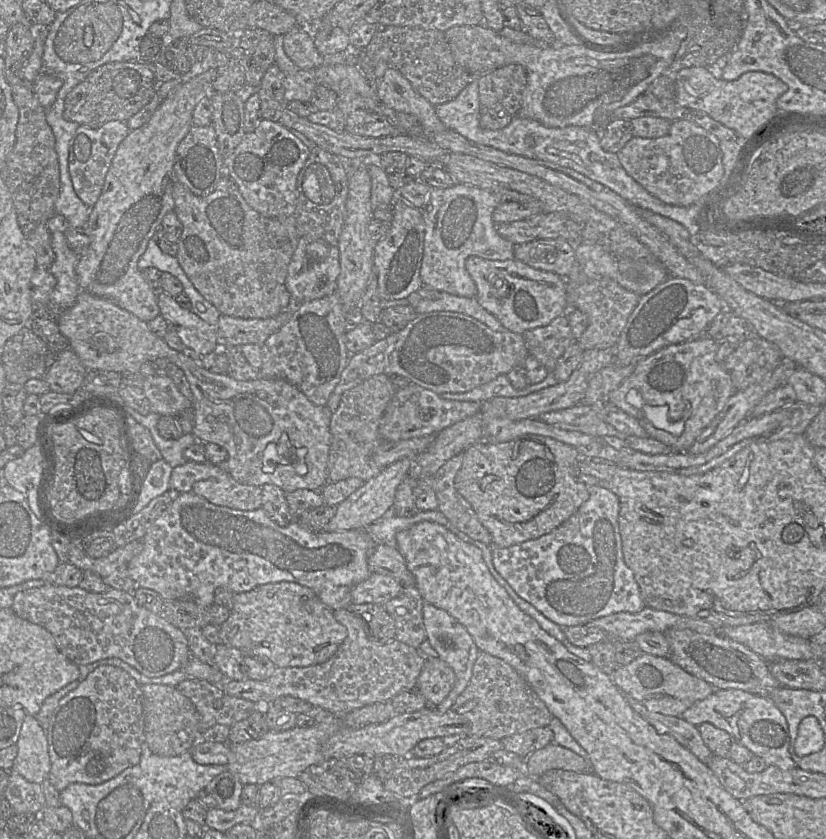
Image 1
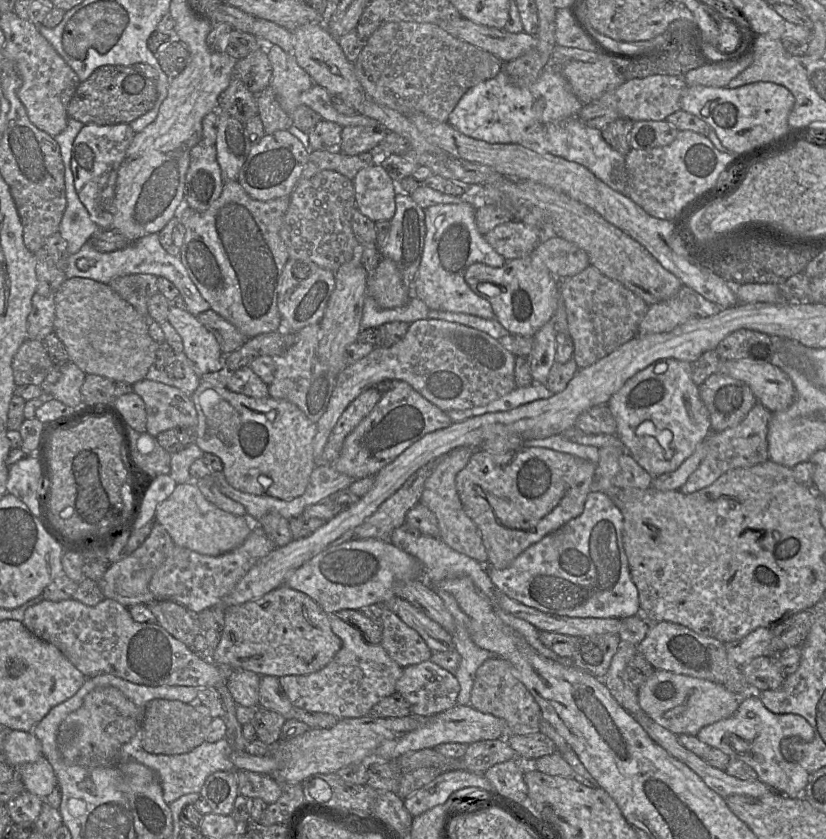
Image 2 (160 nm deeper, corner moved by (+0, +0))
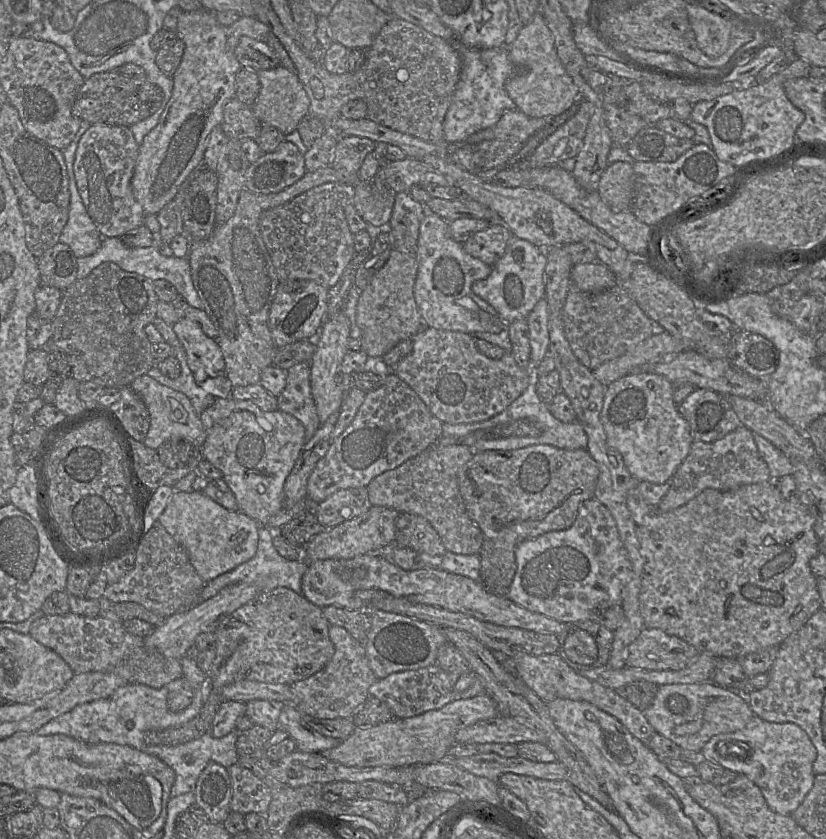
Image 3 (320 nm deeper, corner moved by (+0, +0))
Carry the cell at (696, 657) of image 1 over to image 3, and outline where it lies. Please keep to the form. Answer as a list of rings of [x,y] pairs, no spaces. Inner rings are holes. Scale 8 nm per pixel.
[[[647,628],[630,644],[626,666],[645,670],[681,670],[696,659],[699,652],[682,639],[658,628]]]

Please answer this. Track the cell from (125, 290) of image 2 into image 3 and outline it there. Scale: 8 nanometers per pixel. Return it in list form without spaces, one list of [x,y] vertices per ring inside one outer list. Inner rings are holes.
[[[103,262],[86,278],[77,279],[62,291],[57,313],[52,320],[53,336],[50,349],[64,352],[71,366],[71,376],[81,382],[94,382],[105,388],[121,389],[130,387],[132,382],[147,374],[156,365],[153,344],[149,341],[145,328],[157,318],[158,297],[154,281],[121,269],[113,262]]]

